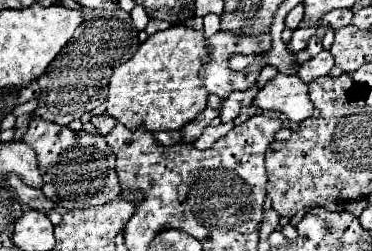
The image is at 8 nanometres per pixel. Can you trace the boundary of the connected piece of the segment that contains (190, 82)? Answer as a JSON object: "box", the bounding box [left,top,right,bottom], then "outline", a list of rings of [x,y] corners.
{"box":[106,25,208,129],"outline":[[[174,25],[166,31],[150,35],[138,47],[132,59],[114,69],[108,85],[110,93],[106,99],[106,113],[130,129],[182,129],[206,109],[208,91],[198,77],[198,69],[206,63],[206,59],[206,39],[202,31],[194,31],[184,25]]]}

